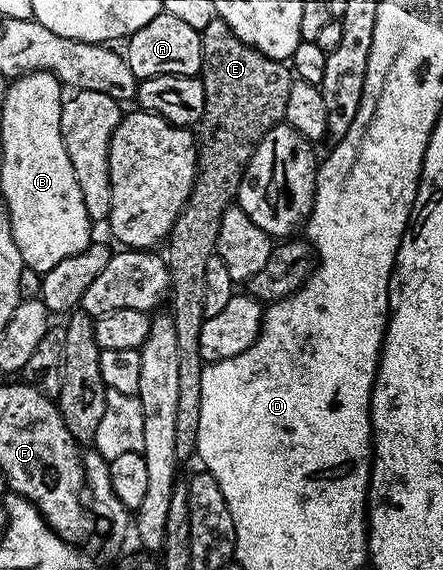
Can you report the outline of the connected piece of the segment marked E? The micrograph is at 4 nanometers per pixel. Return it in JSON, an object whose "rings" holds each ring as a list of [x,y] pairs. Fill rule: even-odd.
{"rings":[[[218,18],[209,22],[201,30],[203,45],[203,71],[201,79],[205,86],[205,114],[197,125],[197,143],[199,145],[199,167],[195,174],[195,185],[179,212],[177,222],[171,227],[171,234],[165,241],[165,259],[171,275],[169,289],[169,314],[177,330],[177,366],[179,367],[179,389],[177,389],[177,452],[187,458],[195,452],[197,426],[201,426],[201,374],[205,361],[201,358],[201,326],[207,319],[205,314],[205,269],[209,258],[216,255],[217,234],[221,231],[221,214],[236,203],[239,187],[247,169],[247,163],[253,158],[261,138],[273,126],[284,123],[285,105],[289,103],[289,86],[293,72],[284,61],[274,60],[261,54],[253,46],[241,42],[233,30]]]}

